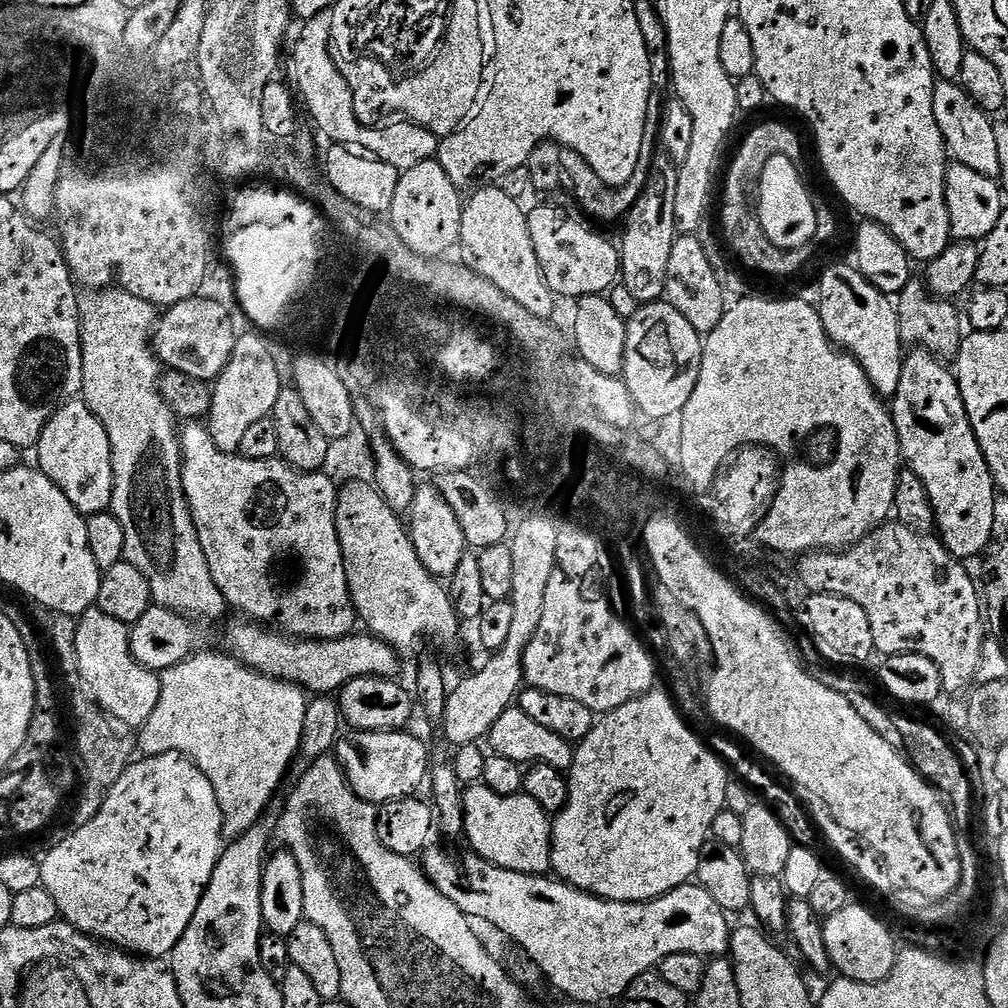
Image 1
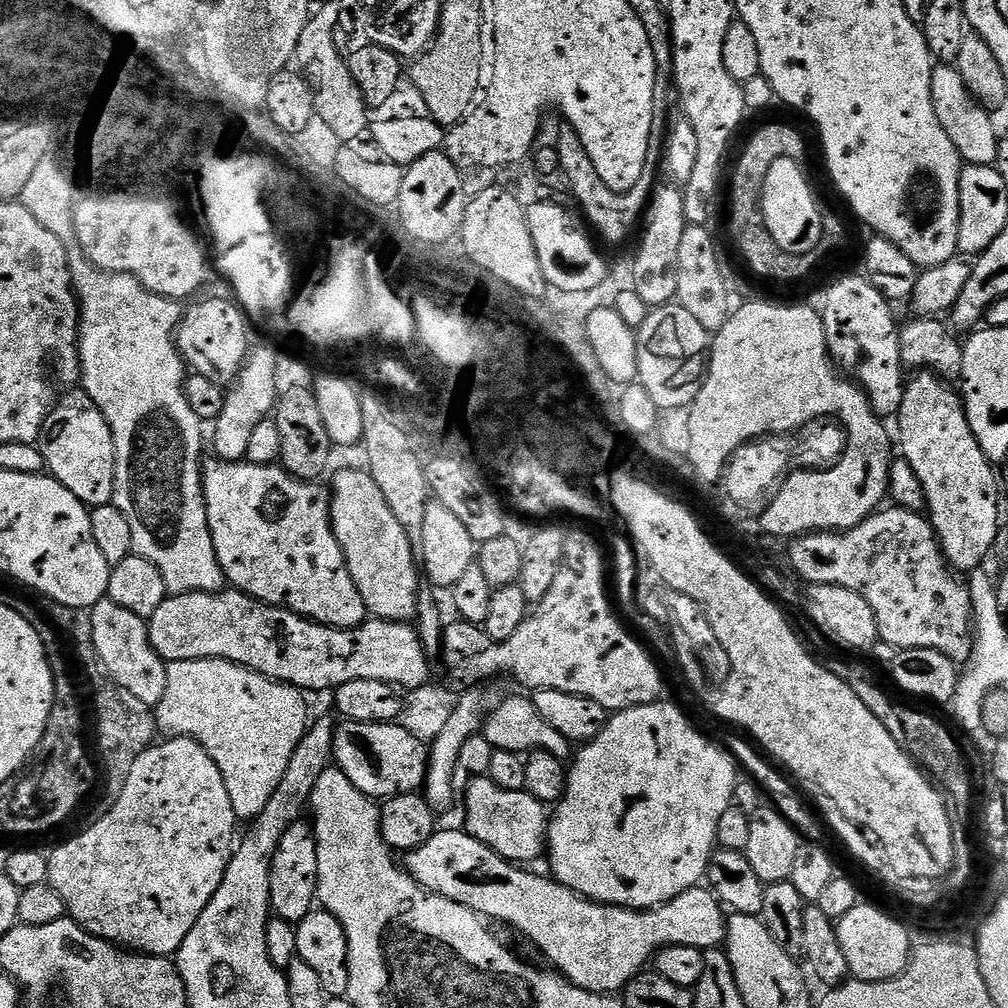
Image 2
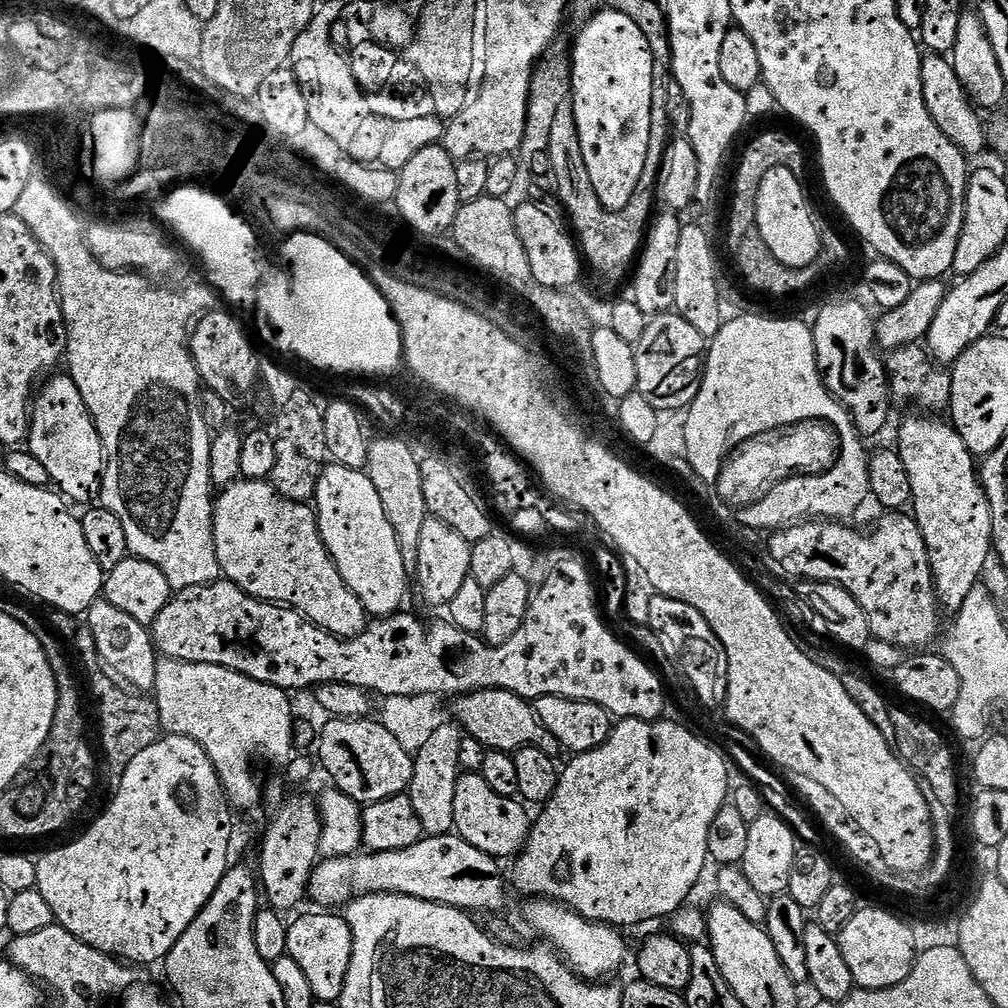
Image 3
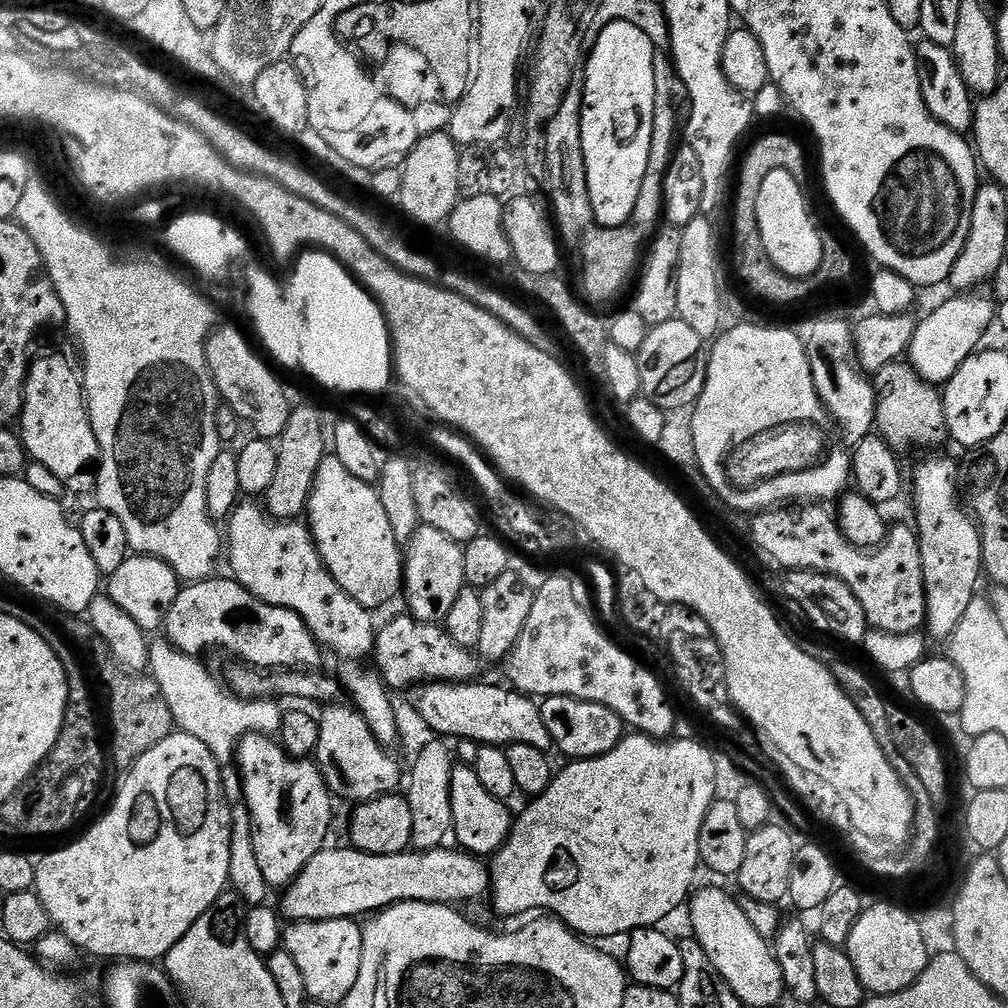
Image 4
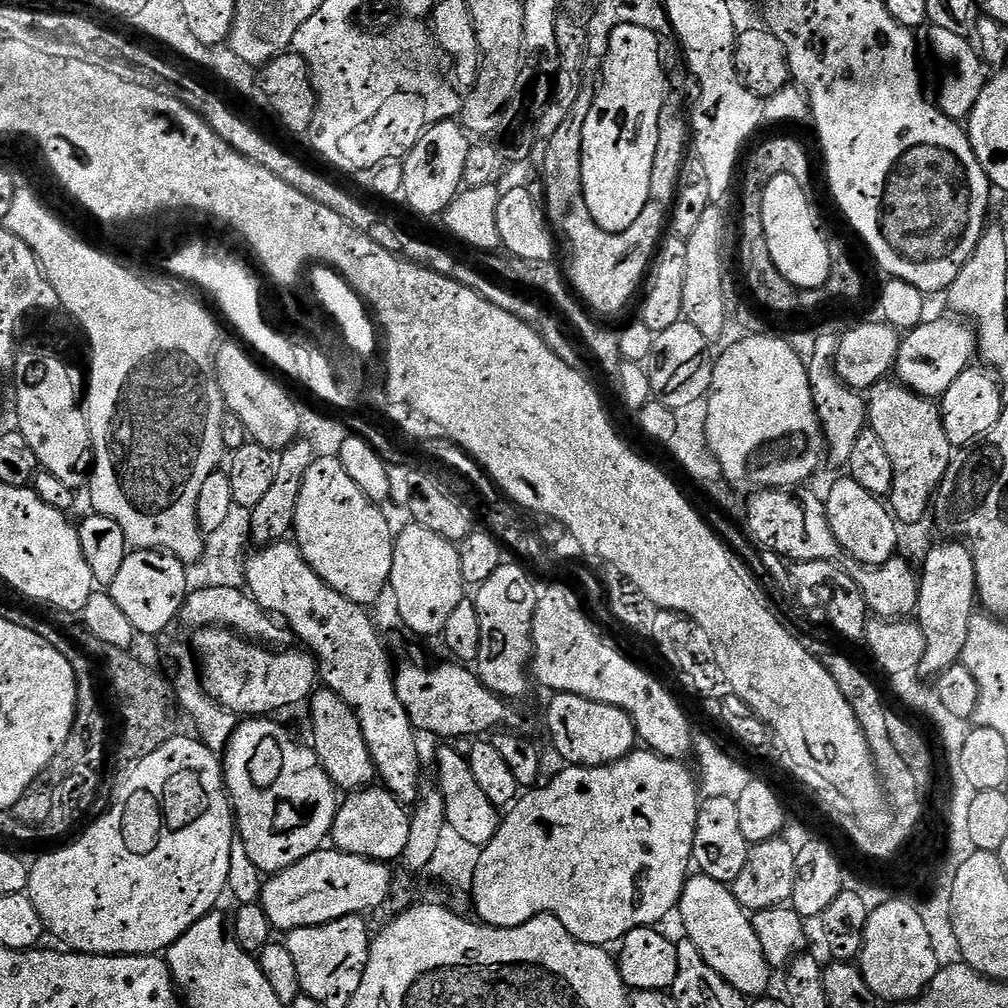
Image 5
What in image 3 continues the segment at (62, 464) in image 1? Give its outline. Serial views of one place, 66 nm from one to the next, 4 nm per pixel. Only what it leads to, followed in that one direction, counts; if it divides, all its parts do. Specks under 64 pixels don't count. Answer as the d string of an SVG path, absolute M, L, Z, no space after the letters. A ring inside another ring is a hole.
M49 375L35 393L26 448L38 458L38 462L42 462L42 466L46 466L52 484L73 505L88 506L99 501L100 488L104 485L104 443L82 398L82 390L78 390L71 375L56 375Z

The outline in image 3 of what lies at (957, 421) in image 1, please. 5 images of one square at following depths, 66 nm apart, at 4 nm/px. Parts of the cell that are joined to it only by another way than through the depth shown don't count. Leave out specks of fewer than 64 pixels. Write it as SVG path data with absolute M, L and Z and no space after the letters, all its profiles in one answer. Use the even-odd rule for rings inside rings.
M922 415L924 416L908 416L901 422L898 451L906 466L906 474L910 474L910 508L913 508L911 511L914 519L926 542L937 599L941 609L948 611L949 608L950 613L956 614L969 597L970 590L981 583L986 556L994 550L990 502L984 493L983 484L980 483L977 461L966 442L962 442L958 430L947 419L939 420L939 415Z

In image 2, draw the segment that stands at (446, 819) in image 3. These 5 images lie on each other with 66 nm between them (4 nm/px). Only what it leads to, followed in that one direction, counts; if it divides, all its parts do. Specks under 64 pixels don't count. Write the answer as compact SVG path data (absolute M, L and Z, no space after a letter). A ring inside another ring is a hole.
M472 686L461 695L458 706L446 721L441 733L431 742L427 749L428 769L424 773L422 785L422 795L427 800L429 807L437 813L442 814L452 804L452 783L458 779L458 754L461 753L462 746L471 736L477 735L483 729L488 714L493 712L500 705L502 693L492 686Z

